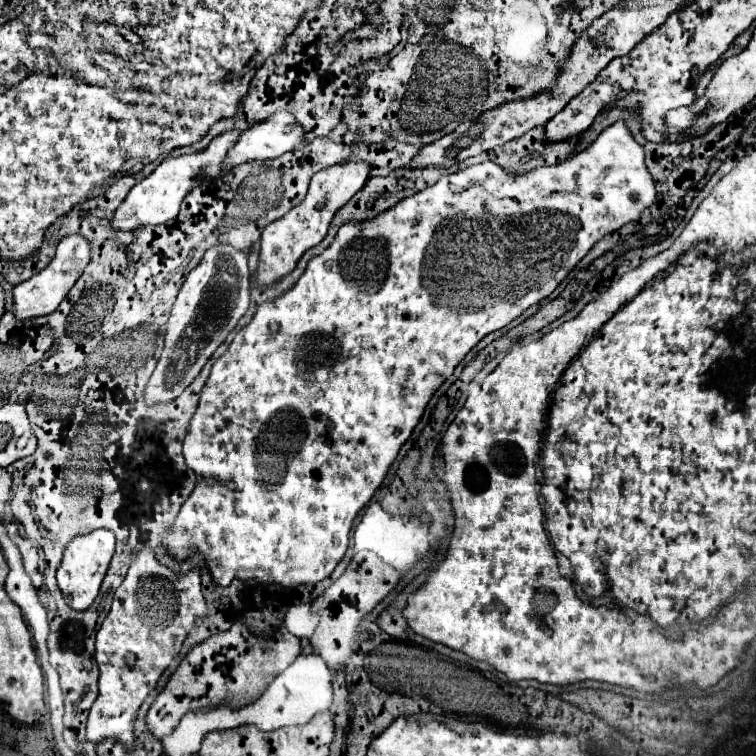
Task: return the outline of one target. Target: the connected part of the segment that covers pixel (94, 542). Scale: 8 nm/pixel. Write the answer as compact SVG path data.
M100 528L100 530L94 530L94 532L72 538L72 542L64 548L64 556L62 556L60 568L56 572L56 580L58 580L58 586L60 586L60 590L64 594L64 600L74 610L86 610L94 602L94 598L96 598L96 594L100 590L100 584L102 584L102 580L106 576L108 564L112 560L114 544L116 544L114 534L110 530Z

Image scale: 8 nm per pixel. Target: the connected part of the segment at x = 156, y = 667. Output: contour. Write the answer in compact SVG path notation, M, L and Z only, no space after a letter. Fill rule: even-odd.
M144 548L132 558L130 570L114 594L112 608L96 634L99 692L88 716L88 742L98 744L112 738L132 748L134 720L144 698L156 688L156 682L176 654L180 654L196 620L204 616L208 614L198 568L176 574L158 562L152 548Z

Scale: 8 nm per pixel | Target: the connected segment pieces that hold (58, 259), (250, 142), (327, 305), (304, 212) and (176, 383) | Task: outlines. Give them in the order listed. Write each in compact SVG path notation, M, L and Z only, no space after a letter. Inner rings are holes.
M68 234L60 240L56 254L52 258L52 262L36 272L28 282L20 282L14 288L14 312L16 318L36 318L36 316L46 316L52 314L58 304L64 300L64 296L68 294L68 290L76 284L76 280L82 276L84 268L88 266L88 262L92 260L90 256L90 242L82 236L82 234Z
M278 110L270 118L254 122L246 132L242 132L238 144L228 152L222 164L222 174L226 174L232 166L248 160L278 158L302 144L304 130L296 126L296 118L292 118L288 110Z
M618 120L602 130L586 150L566 158L564 162L558 162L556 166L542 166L524 174L508 174L508 170L504 170L502 166L486 160L454 174L444 174L436 184L416 192L412 198L408 196L400 200L390 210L376 214L376 218L364 222L344 222L332 244L308 262L298 282L282 296L262 302L254 318L236 332L228 350L214 362L210 376L200 392L200 402L190 420L184 440L186 464L200 478L208 480L198 480L200 484L196 484L190 498L182 504L182 510L176 516L170 534L164 538L164 546L168 548L168 552L172 548L172 556L178 560L188 558L194 550L202 552L218 586L228 586L234 578L240 578L258 580L260 584L280 584L284 588L296 588L300 584L320 582L330 576L348 550L348 534L356 514L368 504L376 488L382 484L402 444L410 438L414 426L424 414L424 408L432 394L464 360L470 348L474 348L486 334L502 330L524 310L548 298L598 240L622 228L624 224L638 220L642 210L648 208L654 200L656 190L652 176L644 164L644 150L630 134L626 122Z
M362 160L344 162L344 164L336 164L336 166L318 170L310 180L306 198L298 206L288 210L288 214L284 214L276 222L270 222L264 226L262 236L260 236L260 246L262 246L260 248L260 266L258 266L258 272L254 276L256 284L272 286L284 274L292 272L298 258L308 248L320 244L320 240L328 232L328 226L334 218L334 212L338 208L342 208L366 184L368 176L370 176L370 164L366 164Z
M218 242L206 250L200 264L188 274L172 306L166 324L164 350L144 392L148 404L174 400L198 376L212 352L226 340L230 330L248 310L248 278L248 252L228 246L228 242Z

